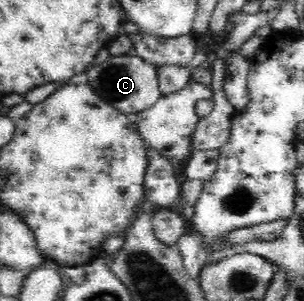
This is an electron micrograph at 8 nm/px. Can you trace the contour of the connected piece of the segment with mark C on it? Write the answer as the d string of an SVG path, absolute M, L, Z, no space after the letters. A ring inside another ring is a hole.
M139 55L111 56L109 60L89 66L85 81L110 106L133 117L134 114L151 108L160 100L162 94L158 81L157 67L143 60Z

